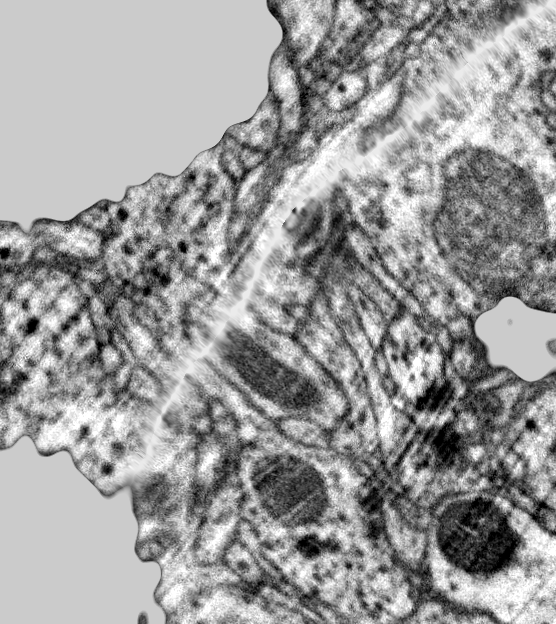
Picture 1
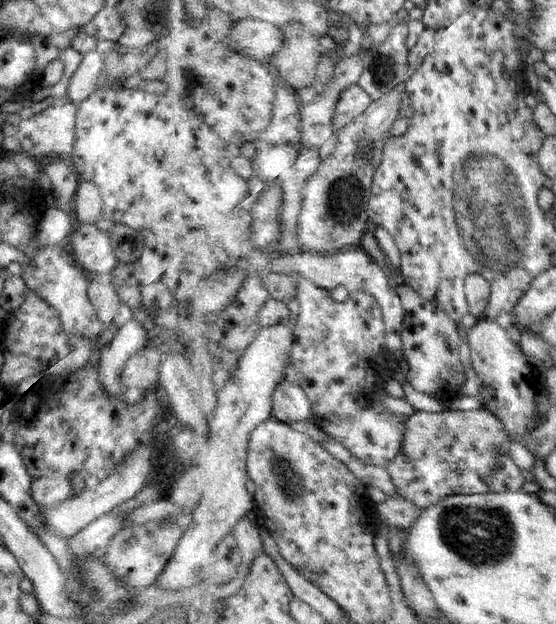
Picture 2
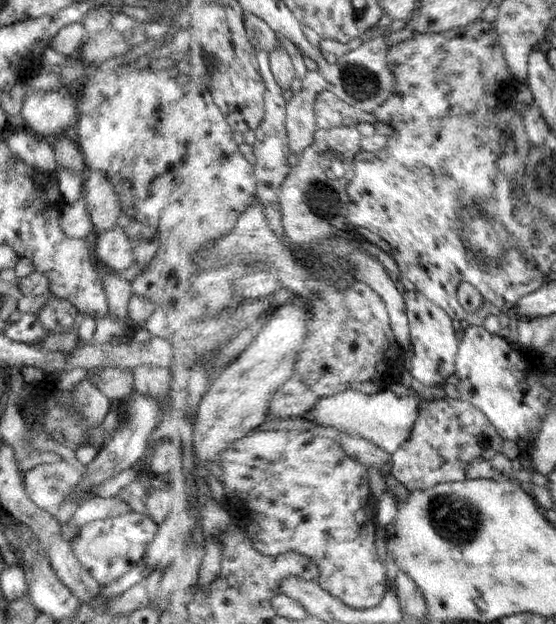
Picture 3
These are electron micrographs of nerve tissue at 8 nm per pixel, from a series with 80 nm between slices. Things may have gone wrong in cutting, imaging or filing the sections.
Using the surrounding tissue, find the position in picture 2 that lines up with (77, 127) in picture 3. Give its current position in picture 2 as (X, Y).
(66, 144)

